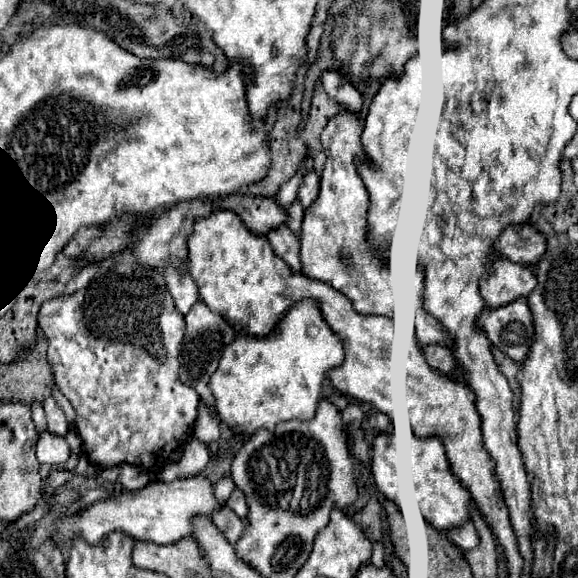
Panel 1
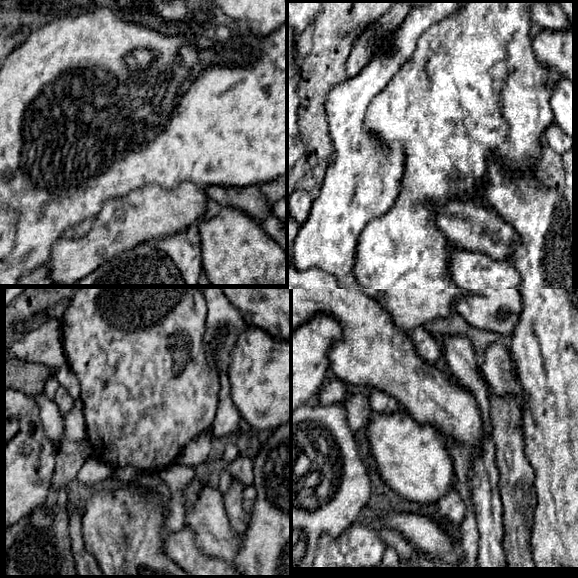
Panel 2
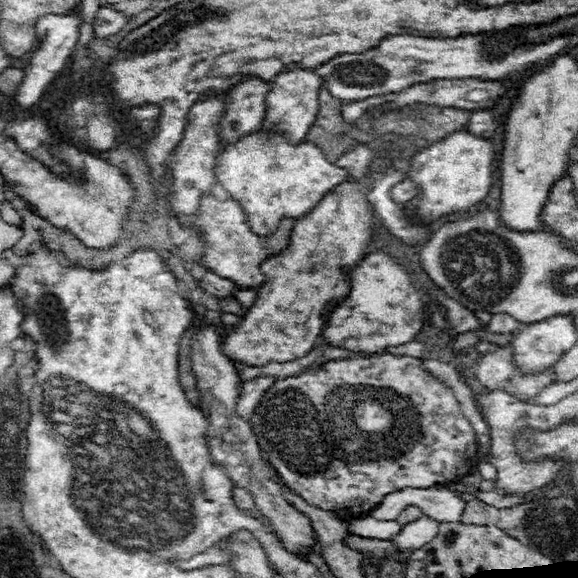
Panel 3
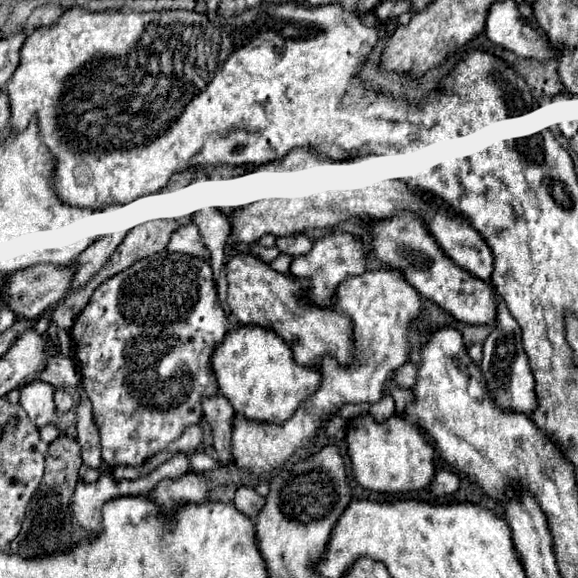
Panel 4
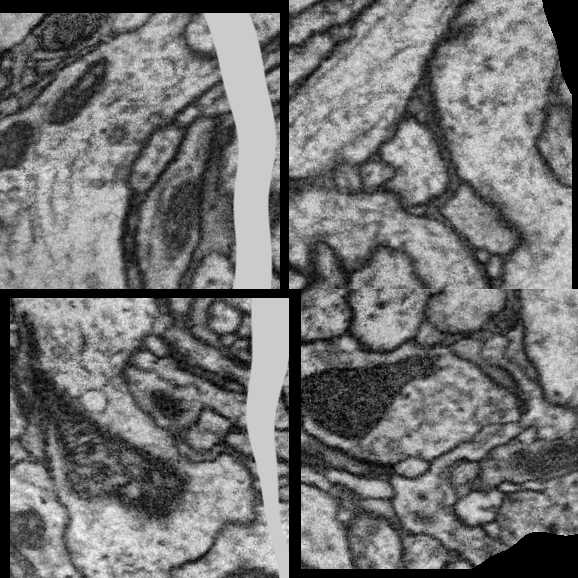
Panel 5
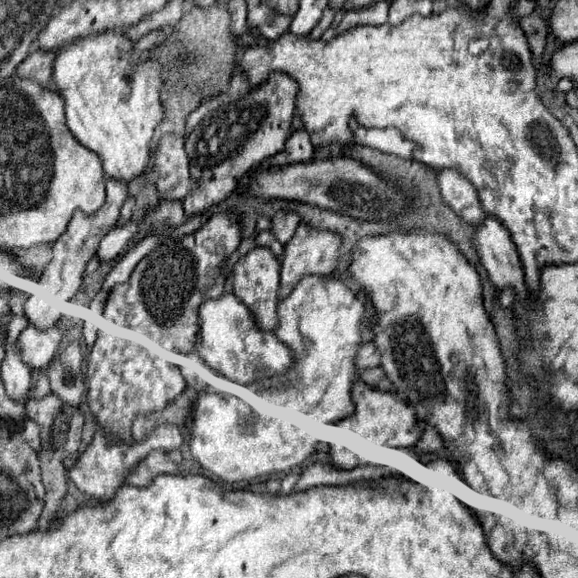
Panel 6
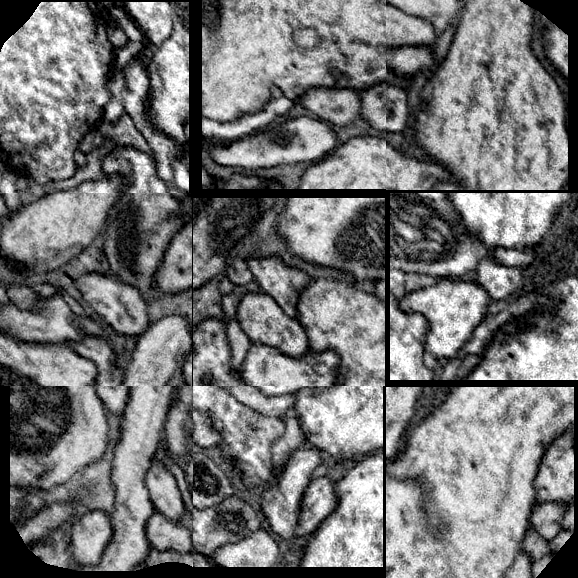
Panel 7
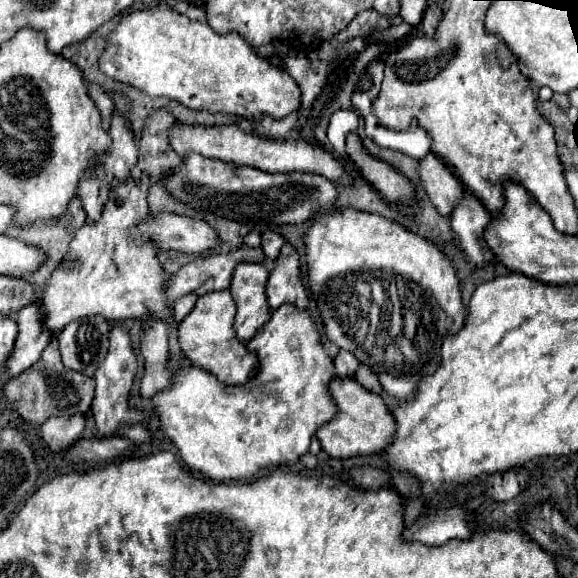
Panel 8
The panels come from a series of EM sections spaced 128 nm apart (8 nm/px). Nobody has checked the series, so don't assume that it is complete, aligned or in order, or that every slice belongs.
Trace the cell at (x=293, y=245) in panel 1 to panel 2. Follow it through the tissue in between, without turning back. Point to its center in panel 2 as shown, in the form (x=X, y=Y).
(x=274, y=226)

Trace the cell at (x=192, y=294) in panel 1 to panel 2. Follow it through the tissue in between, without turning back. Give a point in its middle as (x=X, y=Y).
(x=188, y=257)

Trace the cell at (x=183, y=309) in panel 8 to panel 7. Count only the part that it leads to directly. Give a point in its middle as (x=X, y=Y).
(x=241, y=345)

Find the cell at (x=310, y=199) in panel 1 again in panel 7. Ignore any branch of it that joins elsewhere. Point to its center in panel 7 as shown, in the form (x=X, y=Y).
(x=238, y=272)

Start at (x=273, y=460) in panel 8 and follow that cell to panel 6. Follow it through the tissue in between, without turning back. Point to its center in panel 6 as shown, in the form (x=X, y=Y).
(x=239, y=439)

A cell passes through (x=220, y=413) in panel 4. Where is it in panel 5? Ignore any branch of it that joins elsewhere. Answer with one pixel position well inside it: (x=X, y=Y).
(x=428, y=334)

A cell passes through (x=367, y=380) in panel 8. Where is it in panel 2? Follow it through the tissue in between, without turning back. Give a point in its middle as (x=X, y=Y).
(x=382, y=404)

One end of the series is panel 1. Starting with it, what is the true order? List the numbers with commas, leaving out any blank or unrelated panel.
1, 2, 3, 4, 5, 6, 7, 8

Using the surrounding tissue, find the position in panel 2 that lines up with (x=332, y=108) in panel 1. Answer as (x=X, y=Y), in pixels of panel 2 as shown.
(x=339, y=110)

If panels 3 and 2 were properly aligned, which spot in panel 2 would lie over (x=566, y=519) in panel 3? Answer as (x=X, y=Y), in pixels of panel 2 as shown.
(x=50, y=549)

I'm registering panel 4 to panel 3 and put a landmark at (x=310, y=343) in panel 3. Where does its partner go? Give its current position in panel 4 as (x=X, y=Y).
(x=237, y=317)

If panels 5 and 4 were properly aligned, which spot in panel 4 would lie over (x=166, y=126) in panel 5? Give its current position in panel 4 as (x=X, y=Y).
(x=487, y=247)

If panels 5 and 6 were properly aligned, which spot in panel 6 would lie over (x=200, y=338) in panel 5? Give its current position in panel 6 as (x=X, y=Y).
(x=275, y=195)

